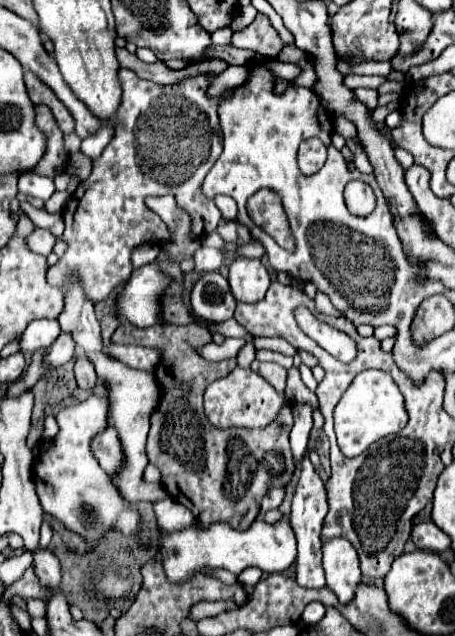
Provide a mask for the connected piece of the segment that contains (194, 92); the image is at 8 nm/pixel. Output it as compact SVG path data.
M122 68L120 72L120 82L122 82L122 106L118 116L112 118L116 124L116 136L112 142L104 148L102 156L94 160L92 174L80 182L72 198L66 202L64 210L64 234L62 240L66 242L66 252L60 258L56 266L50 268L48 272L48 282L56 288L64 286L64 276L72 270L78 270L82 276L82 284L86 288L86 294L94 300L100 302L104 300L118 284L126 282L130 278L132 270L132 250L140 244L162 244L166 238L170 238L166 224L144 204L146 196L164 196L164 194L174 194L180 202L182 208L192 216L192 232L196 236L208 236L210 232L216 230L216 226L222 222L222 214L216 208L214 200L206 198L202 194L202 182L210 168L216 164L218 156L222 154L222 130L218 126L218 102L230 94L226 90L222 96L208 100L206 98L206 86L208 78L198 76L198 78L188 78L186 82L174 84L174 86L158 86L154 82L138 78L132 70Z

